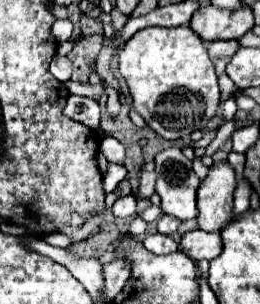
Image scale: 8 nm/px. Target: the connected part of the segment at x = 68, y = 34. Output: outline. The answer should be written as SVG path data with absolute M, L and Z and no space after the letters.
M56 19L52 23L52 35L58 43L70 41L72 39L72 23L68 19Z

